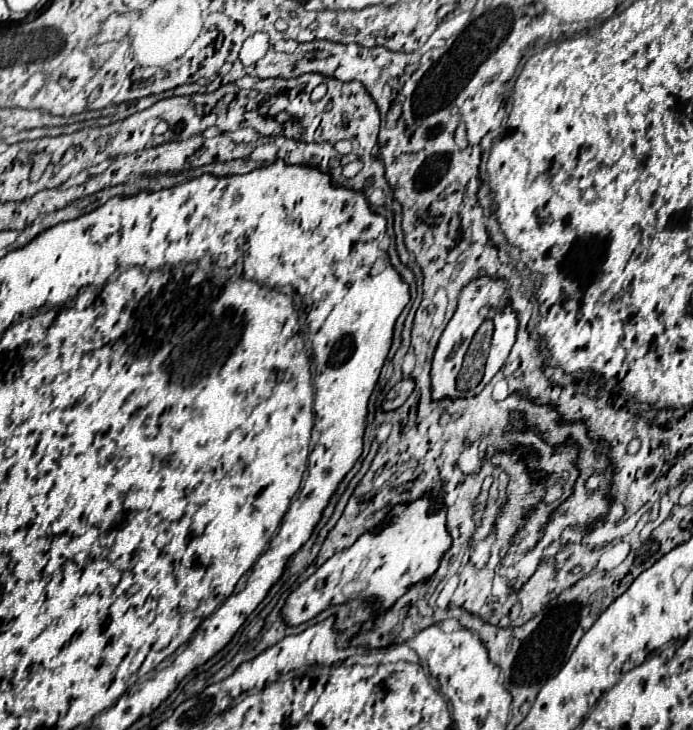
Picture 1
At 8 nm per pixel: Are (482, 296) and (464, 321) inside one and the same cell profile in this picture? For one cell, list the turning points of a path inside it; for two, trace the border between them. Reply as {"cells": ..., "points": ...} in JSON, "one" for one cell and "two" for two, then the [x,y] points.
{"cells":"one","points":[[472,309]]}

